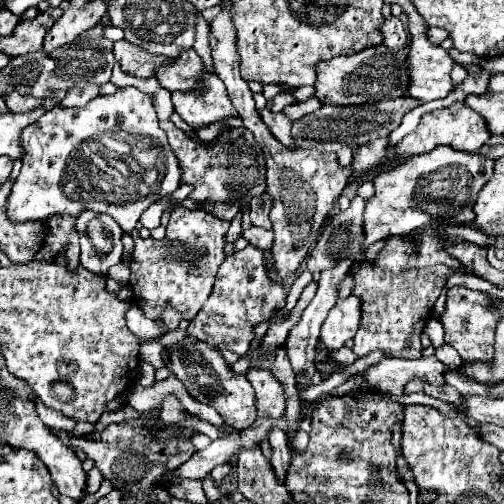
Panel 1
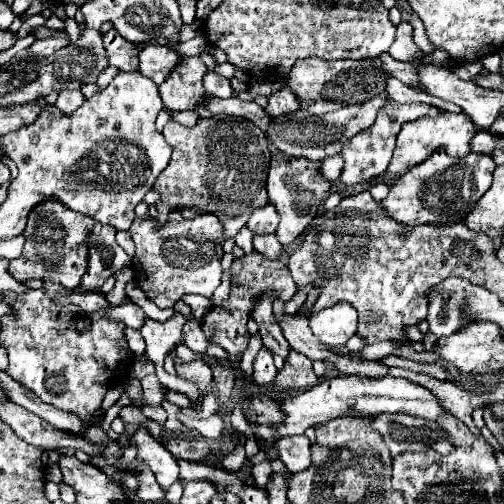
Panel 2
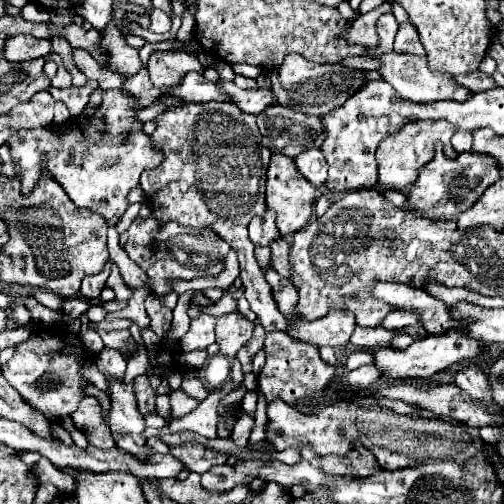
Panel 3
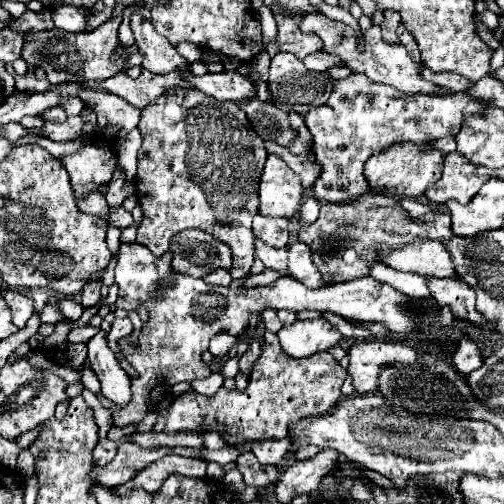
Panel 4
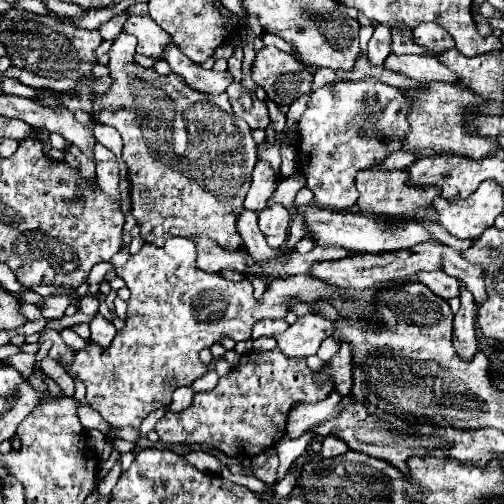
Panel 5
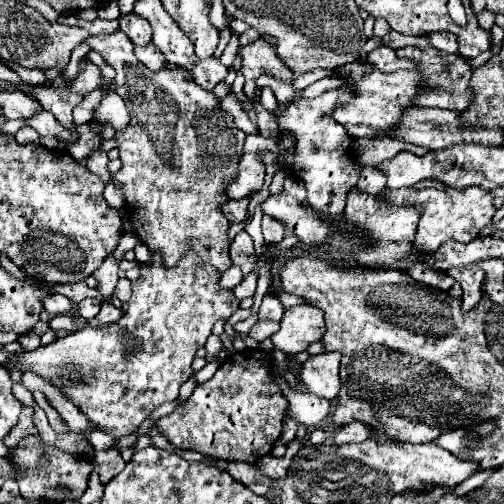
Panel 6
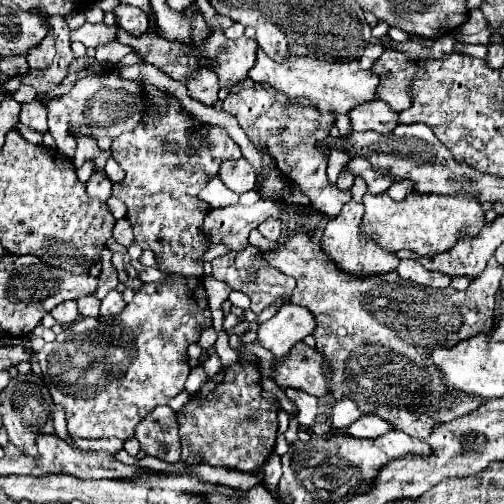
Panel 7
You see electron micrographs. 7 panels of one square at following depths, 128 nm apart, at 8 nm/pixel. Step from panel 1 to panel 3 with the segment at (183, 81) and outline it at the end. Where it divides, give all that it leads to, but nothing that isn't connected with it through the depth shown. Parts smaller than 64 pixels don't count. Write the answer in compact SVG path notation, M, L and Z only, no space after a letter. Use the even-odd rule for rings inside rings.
M110 22L108 28L102 32L104 38L102 38L102 48L108 52L110 60L108 60L108 66L114 66L118 68L120 72L128 72L128 74L136 74L144 64L140 62L140 56L138 56L138 50L136 48L130 48L126 44L126 40L122 38L120 30Z

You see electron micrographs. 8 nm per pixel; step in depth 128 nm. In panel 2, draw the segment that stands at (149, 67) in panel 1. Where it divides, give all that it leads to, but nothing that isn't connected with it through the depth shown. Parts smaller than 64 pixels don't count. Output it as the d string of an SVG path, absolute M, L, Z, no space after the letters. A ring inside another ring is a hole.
M114 28L102 36L104 38L104 46L108 52L108 62L124 72L136 72L138 70L138 48L124 40Z

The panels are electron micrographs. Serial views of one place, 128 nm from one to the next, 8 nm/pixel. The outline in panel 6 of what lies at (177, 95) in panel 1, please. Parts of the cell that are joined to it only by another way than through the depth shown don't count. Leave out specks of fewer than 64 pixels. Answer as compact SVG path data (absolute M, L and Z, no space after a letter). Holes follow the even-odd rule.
M128 14L120 18L120 30L130 36L130 40L136 46L148 46L152 42L152 28L148 24L146 18L136 16L136 14Z

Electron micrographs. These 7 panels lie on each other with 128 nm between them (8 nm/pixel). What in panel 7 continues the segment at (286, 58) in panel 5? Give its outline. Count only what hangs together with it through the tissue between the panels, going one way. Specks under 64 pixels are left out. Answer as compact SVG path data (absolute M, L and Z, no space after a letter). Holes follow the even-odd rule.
M216 28L204 48L196 48L194 44L192 48L200 56L212 56L212 60L220 64L220 68L214 68L220 78L220 86L234 86L248 78L248 70L256 64L256 52L260 50L256 38L242 36L238 40L228 40L222 28Z

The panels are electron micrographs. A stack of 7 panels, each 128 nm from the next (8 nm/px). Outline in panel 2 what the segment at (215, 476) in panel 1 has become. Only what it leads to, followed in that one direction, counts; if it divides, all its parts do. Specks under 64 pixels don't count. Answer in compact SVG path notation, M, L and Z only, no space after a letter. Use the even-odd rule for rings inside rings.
M240 442L233 452L225 456L222 460L222 467L229 473L236 473L240 471L246 461L245 448L242 448L242 443Z

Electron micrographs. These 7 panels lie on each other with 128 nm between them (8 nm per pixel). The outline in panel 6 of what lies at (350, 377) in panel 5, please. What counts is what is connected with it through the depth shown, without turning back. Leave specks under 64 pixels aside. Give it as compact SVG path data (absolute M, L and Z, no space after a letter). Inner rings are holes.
M326 352L320 356L312 356L308 362L302 364L300 380L304 380L308 392L326 400L334 400L338 396L340 358L342 358L340 352Z

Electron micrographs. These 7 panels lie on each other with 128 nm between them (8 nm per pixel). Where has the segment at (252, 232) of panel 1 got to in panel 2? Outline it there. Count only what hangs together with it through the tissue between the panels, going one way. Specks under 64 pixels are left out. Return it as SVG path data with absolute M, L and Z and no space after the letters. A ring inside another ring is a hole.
M274 234L254 236L252 246L254 246L254 250L256 250L256 252L260 252L260 254L264 254L264 256L272 258L272 260L276 260L276 258L280 256L280 252L282 252L282 246L280 246L280 242L276 240L276 236L274 236Z

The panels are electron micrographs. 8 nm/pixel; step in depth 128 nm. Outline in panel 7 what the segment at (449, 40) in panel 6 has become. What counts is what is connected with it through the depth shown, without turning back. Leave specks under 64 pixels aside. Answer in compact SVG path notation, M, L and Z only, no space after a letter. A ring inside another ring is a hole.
M472 10L470 20L452 32L456 42L462 44L487 44L492 35L490 24L480 10Z

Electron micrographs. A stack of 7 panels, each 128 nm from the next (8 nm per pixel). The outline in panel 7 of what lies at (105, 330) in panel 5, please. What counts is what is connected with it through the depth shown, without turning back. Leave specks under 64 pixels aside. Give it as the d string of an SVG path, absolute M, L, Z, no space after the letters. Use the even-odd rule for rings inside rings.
M112 290L108 292L108 296L102 300L102 308L100 308L100 316L116 316L124 310L124 300L122 300L122 294Z

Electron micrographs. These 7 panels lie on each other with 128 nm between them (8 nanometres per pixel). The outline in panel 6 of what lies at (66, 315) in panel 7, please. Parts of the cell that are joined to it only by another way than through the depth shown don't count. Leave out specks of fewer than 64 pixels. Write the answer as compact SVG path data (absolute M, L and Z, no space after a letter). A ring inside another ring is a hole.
M54 294L54 296L48 296L48 298L44 298L44 310L50 314L50 318L54 318L54 316L58 316L58 314L68 314L68 312L72 312L72 302L66 298L66 296L62 296L62 294Z

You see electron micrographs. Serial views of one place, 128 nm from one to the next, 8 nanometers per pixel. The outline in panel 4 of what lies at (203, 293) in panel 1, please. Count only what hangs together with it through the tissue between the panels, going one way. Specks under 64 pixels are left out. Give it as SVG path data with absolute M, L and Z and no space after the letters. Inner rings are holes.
M122 206L118 209L110 208L110 217L108 218L108 223L120 229L124 229L133 224L133 218L131 213L127 212ZM184 230L170 240L172 270L188 274L192 278L204 278L216 268L230 270L230 248L208 232Z

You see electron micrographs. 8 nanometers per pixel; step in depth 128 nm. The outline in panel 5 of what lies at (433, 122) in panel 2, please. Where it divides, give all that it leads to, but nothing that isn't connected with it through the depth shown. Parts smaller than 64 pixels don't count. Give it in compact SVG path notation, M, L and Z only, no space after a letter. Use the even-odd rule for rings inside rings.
M372 166L368 170L360 170L356 176L356 188L360 192L358 206L362 210L370 210L374 214L394 214L398 216L400 212L412 212L412 210L430 210L432 202L432 188L422 186L422 184L410 184L408 182L408 172L402 170L382 170L378 166Z

